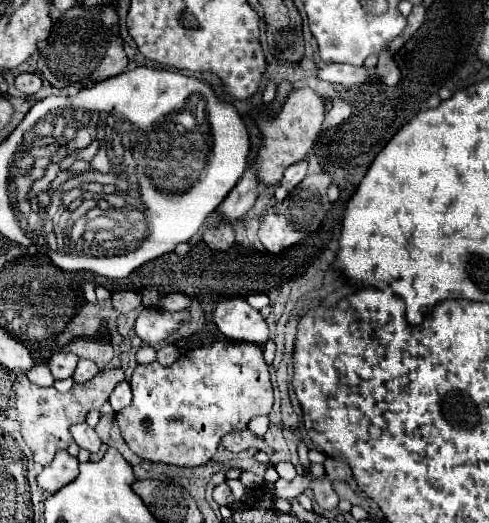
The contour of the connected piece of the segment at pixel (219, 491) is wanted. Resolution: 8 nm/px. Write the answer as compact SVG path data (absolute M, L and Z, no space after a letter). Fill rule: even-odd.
M220 484L214 488L214 500L220 506L230 506L234 502L234 496L232 496L232 490L228 488L228 484Z

